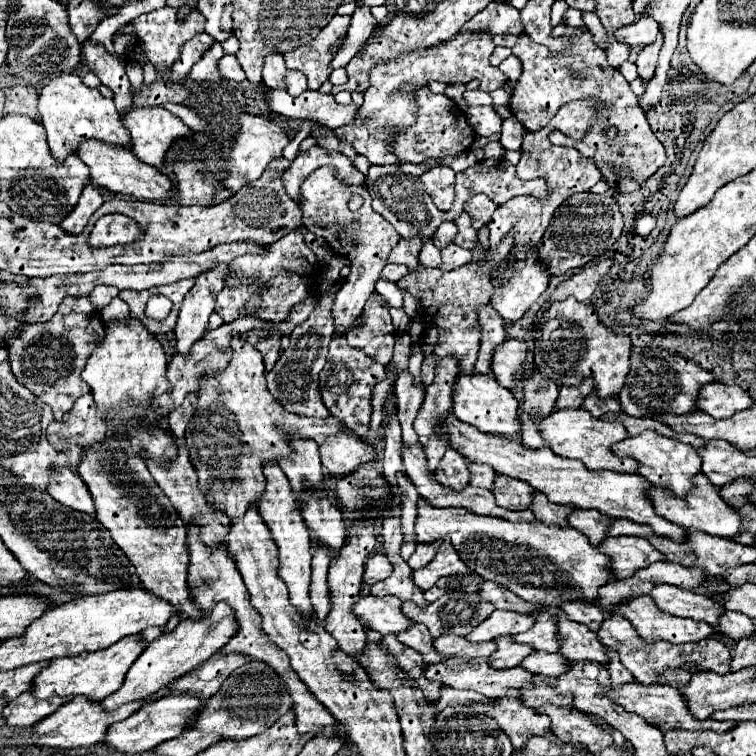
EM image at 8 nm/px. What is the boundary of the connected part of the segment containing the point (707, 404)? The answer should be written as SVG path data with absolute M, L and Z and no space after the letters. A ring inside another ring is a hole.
M719 382L705 384L699 392L699 410L711 414L713 418L729 418L739 410L753 408L755 400L739 386L727 386Z

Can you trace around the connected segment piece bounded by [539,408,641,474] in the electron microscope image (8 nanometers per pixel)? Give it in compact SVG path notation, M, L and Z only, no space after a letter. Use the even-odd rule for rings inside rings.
M567 408L557 410L541 420L541 432L543 438L549 442L549 448L563 456L563 458L577 458L581 460L589 470L613 470L613 472L639 472L641 464L633 458L619 458L611 452L611 446L615 442L621 442L627 438L627 430L619 422L607 422L601 418L593 418L585 408Z

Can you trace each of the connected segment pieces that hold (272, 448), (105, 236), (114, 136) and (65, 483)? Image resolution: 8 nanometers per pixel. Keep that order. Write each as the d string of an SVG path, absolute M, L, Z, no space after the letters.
M233 334L231 348L233 358L229 366L221 374L209 374L207 378L201 380L197 412L193 414L193 420L189 420L187 424L185 442L189 448L189 460L199 476L199 490L205 492L205 498L211 504L211 508L227 514L229 518L241 518L247 512L247 508L253 506L265 492L265 476L263 476L265 462L289 458L293 454L291 448L293 436L313 438L317 434L337 434L339 420L333 416L329 416L327 420L319 420L285 412L281 404L277 404L277 400L273 400L271 392L267 390L261 354L249 342L241 340L239 334Z
M107 214L99 218L87 238L87 244L93 248L131 244L145 236L145 230L125 214Z
M77 72L59 74L49 84L45 84L39 92L37 112L41 114L41 124L45 126L47 144L55 160L65 160L69 152L77 152L77 144L81 140L89 138L97 138L119 146L129 144L129 130L121 124L121 116L115 104L103 98L97 88L85 86Z
M67 468L53 472L49 482L49 494L67 508L95 516L95 504L87 484L81 482L81 478Z

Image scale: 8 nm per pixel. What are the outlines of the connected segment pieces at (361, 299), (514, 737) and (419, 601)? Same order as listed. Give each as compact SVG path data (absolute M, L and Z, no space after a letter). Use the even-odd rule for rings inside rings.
M325 166L319 168L317 172L313 172L305 184L301 186L301 196L303 196L303 204L301 204L301 212L303 212L303 226L313 232L315 236L323 236L331 249L351 260L351 276L345 280L345 284L341 286L341 290L335 296L335 304L331 310L333 322L335 322L335 336L343 336L343 332L347 328L353 326L353 322L359 318L359 314L363 312L365 300L369 298L369 292L375 290L375 282L379 278L379 272L383 270L383 266L387 264L387 254L391 252L391 248L401 240L399 232L385 220L381 218L373 208L371 208L371 196L367 192L367 188L361 186L343 186L337 178L333 168ZM353 194L363 196L363 206L357 212L351 212L347 208L347 202L351 200Z
M497 698L491 702L471 702L471 706L475 708L475 712L481 712L481 714L493 718L501 726L501 730L509 736L513 748L521 748L521 744L525 744L527 736L533 736L533 734L549 736L549 740L561 744L549 732L549 716L523 706L519 700Z
M391 542L389 546L391 550L391 564L393 564L393 574L387 580L381 580L377 584L371 586L371 596L397 596L401 600L411 600L417 606L427 606L429 602L423 598L423 592L415 586L413 582L413 570L409 568L409 564L401 558L399 550L401 550L401 542Z

